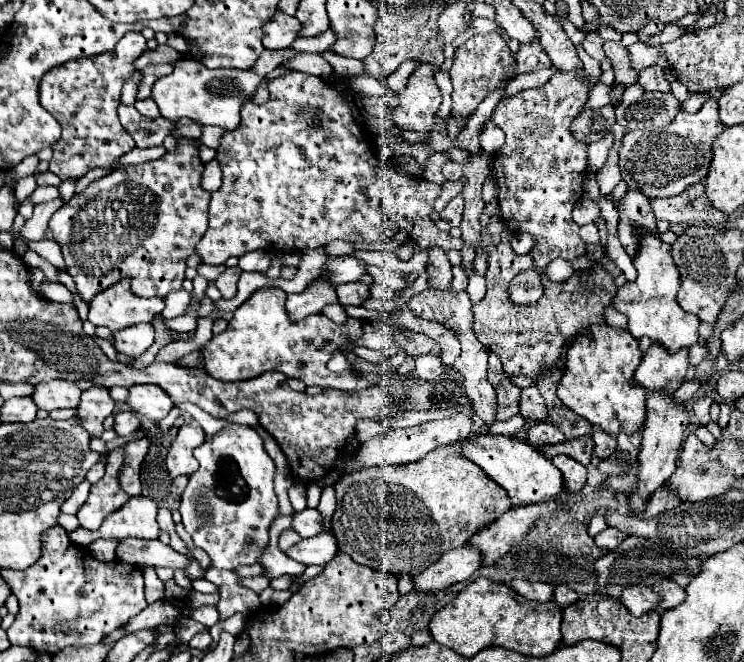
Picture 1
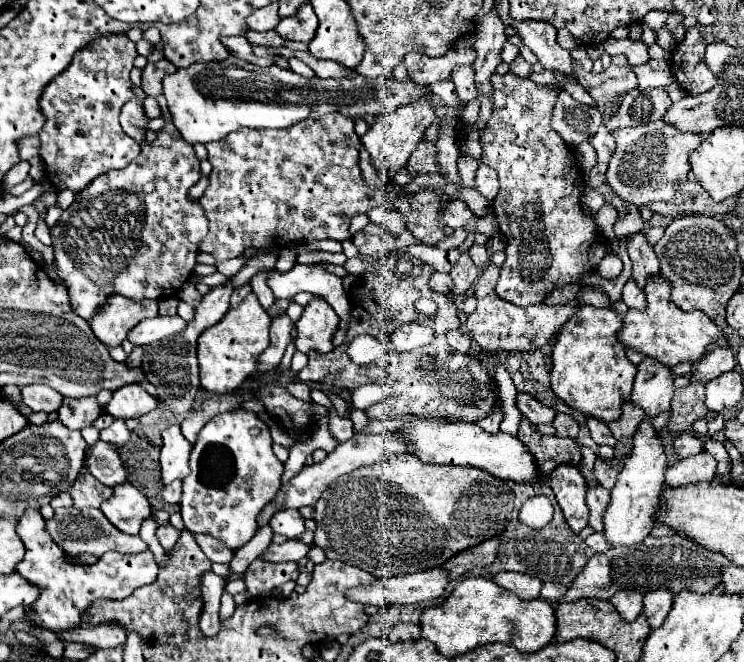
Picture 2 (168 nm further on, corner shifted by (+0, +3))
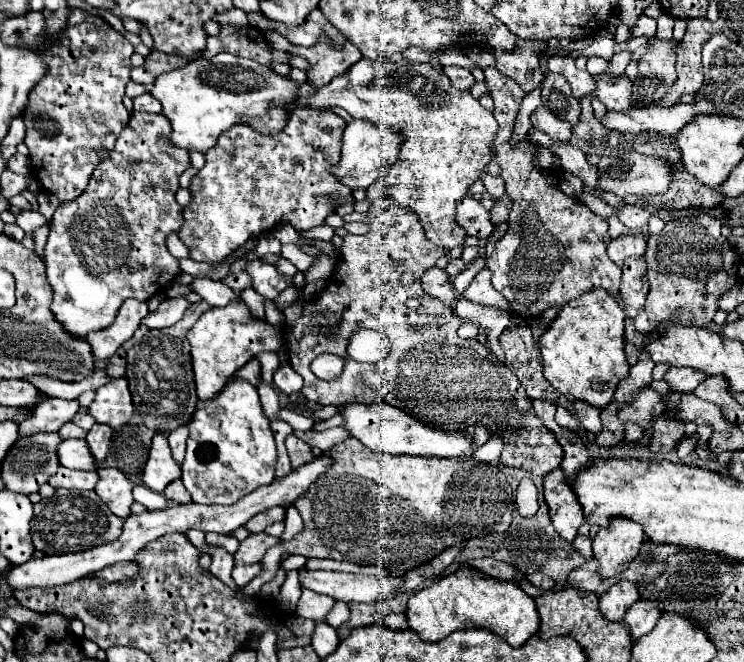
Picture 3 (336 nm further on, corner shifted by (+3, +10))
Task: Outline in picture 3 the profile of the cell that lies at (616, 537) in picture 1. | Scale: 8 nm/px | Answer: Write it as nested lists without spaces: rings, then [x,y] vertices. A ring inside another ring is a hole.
[[[578,535],[576,539],[574,539],[574,549],[588,561],[588,559],[592,559],[592,539],[590,537],[582,537],[582,535]]]

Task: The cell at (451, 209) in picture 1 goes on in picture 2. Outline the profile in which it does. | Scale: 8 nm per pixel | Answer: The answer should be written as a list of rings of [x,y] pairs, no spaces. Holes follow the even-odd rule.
[[[453,200],[453,202],[445,208],[445,212],[443,212],[443,222],[445,222],[449,228],[457,230],[457,228],[463,228],[465,222],[467,222],[471,216],[473,216],[473,212],[467,208],[465,202]]]

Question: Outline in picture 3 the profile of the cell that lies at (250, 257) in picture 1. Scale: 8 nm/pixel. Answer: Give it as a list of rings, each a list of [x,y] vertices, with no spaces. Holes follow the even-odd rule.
[[[246,289],[244,293],[240,293],[240,301],[246,303],[246,307],[250,309],[250,313],[252,313],[254,319],[266,319],[264,317],[264,299],[258,297],[258,293]]]

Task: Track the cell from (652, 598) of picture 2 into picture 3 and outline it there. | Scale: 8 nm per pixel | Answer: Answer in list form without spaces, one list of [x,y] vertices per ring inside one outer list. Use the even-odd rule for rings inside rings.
[[[644,599],[636,601],[636,603],[626,611],[626,615],[624,615],[624,623],[626,623],[626,627],[630,629],[632,641],[636,641],[636,639],[640,639],[642,635],[650,633],[650,631],[654,629],[656,621],[660,619],[660,615],[662,615],[662,613],[658,611],[658,607],[656,607],[654,601],[644,601]]]

